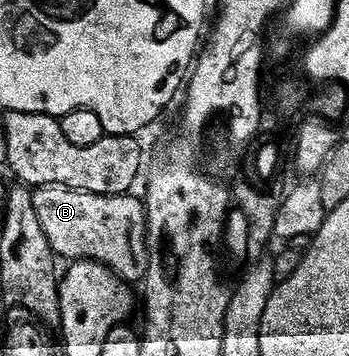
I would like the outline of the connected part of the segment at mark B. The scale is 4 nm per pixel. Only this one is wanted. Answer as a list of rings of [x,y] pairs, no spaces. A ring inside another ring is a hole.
[[[40,184],[31,197],[37,222],[41,222],[41,231],[49,238],[56,257],[64,256],[67,262],[96,260],[122,280],[142,281],[147,273],[147,215],[138,195],[110,196],[60,184]]]

